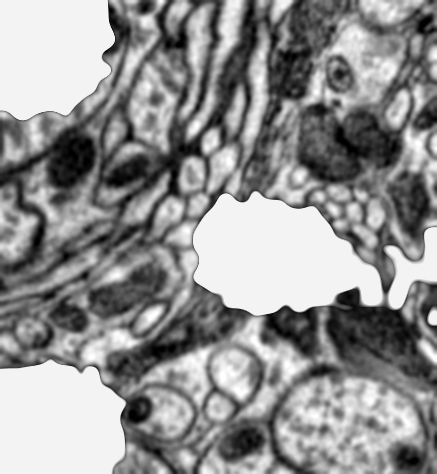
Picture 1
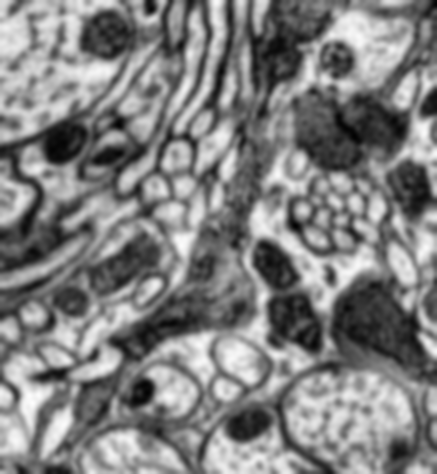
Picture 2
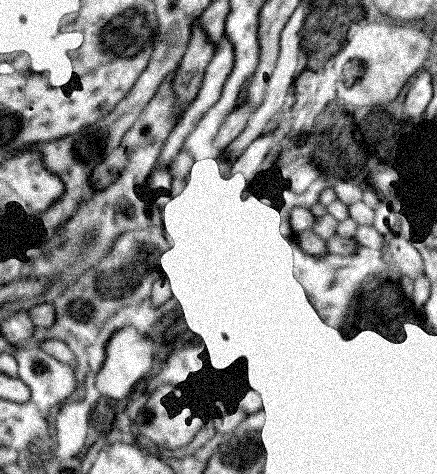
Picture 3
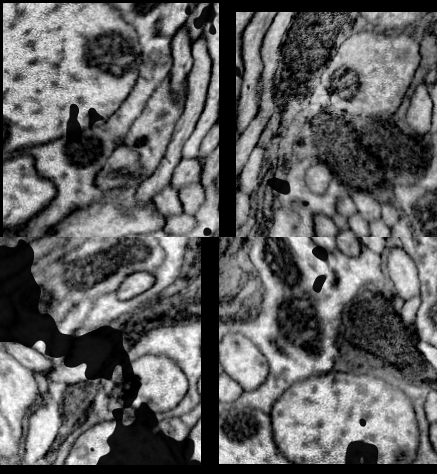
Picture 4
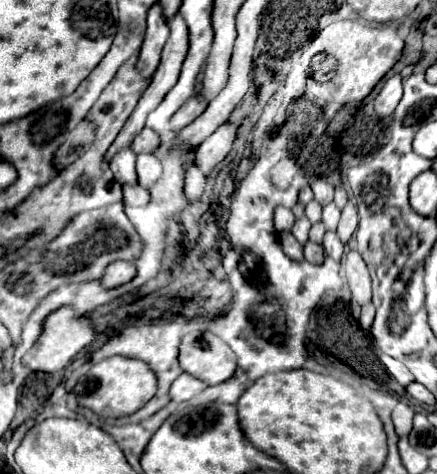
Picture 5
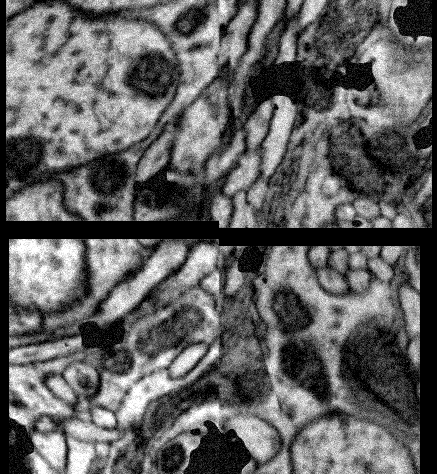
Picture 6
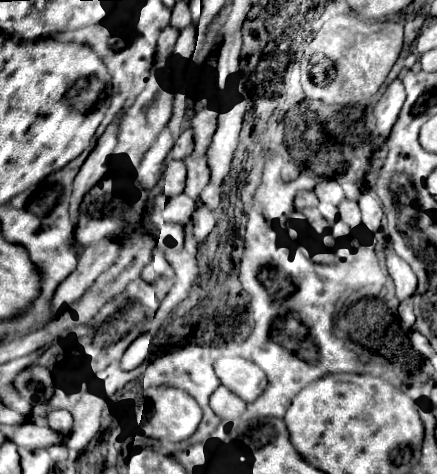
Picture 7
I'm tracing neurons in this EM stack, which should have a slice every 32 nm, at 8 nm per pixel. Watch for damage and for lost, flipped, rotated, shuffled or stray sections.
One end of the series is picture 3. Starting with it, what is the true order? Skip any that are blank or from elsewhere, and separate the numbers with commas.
3, 5, 4, 2, 1, 6, 7

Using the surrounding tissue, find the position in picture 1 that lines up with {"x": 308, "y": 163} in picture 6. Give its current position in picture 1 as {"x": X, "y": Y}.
{"x": 278, "y": 157}

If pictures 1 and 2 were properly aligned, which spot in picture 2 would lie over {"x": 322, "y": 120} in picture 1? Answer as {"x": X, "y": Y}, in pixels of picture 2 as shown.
{"x": 318, "y": 105}

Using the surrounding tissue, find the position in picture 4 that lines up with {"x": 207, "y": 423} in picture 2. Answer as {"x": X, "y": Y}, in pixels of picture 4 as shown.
{"x": 192, "y": 417}

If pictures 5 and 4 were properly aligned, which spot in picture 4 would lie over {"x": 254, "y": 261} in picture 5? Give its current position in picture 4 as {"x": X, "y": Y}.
{"x": 279, "y": 248}

